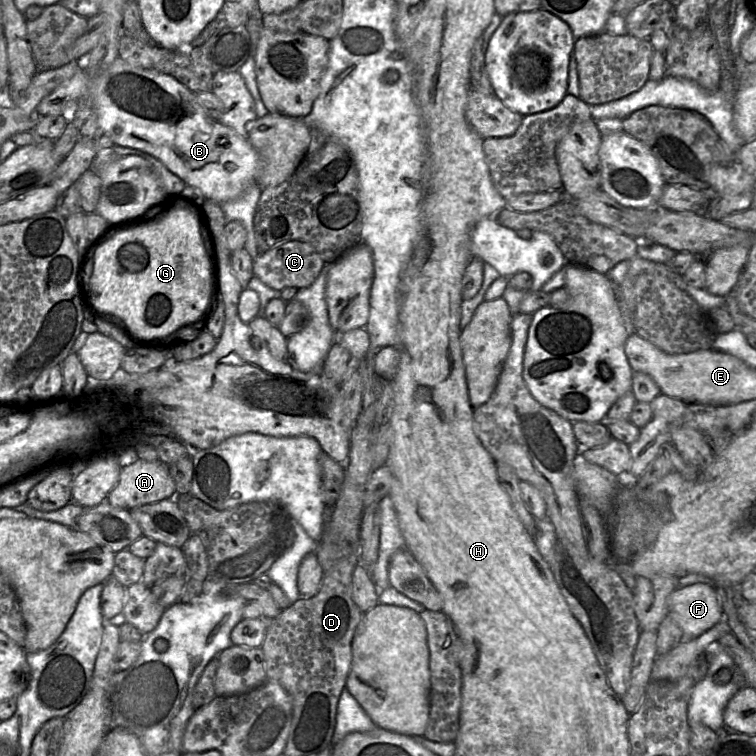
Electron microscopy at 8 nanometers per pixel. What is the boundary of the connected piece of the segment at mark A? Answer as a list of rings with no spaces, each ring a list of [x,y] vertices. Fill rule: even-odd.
[[[137,461],[122,467],[119,480],[106,500],[115,508],[133,508],[174,498],[176,487],[169,466],[161,461]]]

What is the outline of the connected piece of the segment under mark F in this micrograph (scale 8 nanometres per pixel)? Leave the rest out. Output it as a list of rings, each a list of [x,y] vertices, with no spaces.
[[[708,583],[677,587],[668,598],[668,614],[681,627],[682,641],[688,641],[724,619],[723,601]]]

